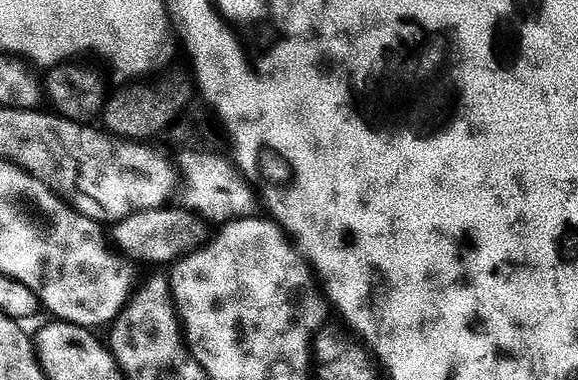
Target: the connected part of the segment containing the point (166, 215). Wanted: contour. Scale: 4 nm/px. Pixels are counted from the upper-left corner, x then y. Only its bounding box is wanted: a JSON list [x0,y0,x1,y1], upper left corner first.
[113,206,204,264]

